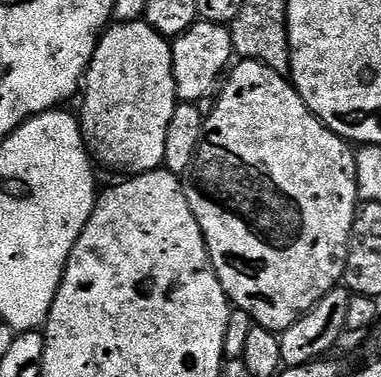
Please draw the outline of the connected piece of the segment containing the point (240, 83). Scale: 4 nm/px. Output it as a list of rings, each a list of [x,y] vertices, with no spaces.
[[[243,59],[238,63],[239,66],[236,64],[230,70],[231,78],[229,73],[222,82],[221,92],[218,94],[219,102],[216,103],[215,110],[206,114],[203,142],[199,144],[199,154],[195,156],[195,162],[190,167],[185,188],[191,210],[203,231],[211,262],[217,271],[217,279],[221,279],[221,287],[227,292],[228,301],[234,308],[248,313],[258,328],[282,334],[284,329],[288,329],[293,323],[297,323],[297,319],[304,317],[330,289],[336,288],[342,282],[343,272],[347,266],[347,249],[351,246],[351,232],[355,226],[355,214],[361,204],[358,191],[357,153],[348,142],[338,137],[312,113],[295,86],[284,74],[273,71],[273,67],[265,67],[265,63],[260,61]]]

